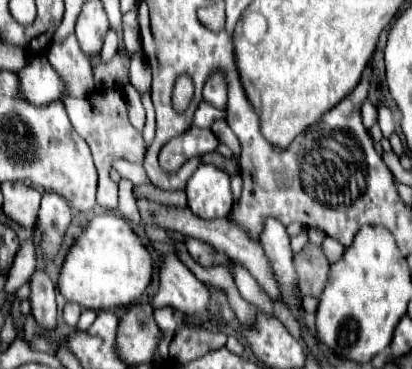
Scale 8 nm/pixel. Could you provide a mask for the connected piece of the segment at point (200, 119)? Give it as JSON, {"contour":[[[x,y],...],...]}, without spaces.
{"contour":[[[201,101],[201,105],[199,105],[197,111],[195,111],[195,127],[211,129],[211,125],[213,125],[217,119],[225,119],[225,111],[219,111],[219,109],[211,107],[209,103]]]}

